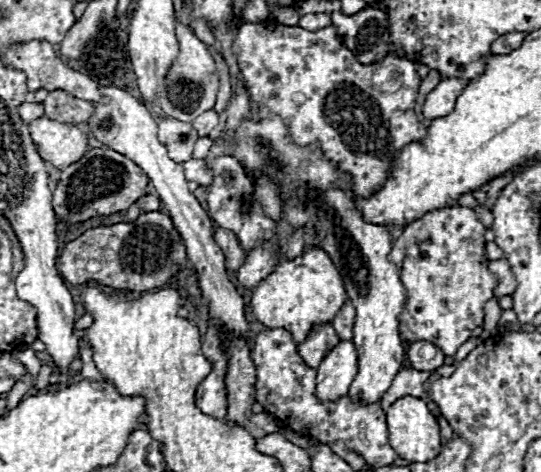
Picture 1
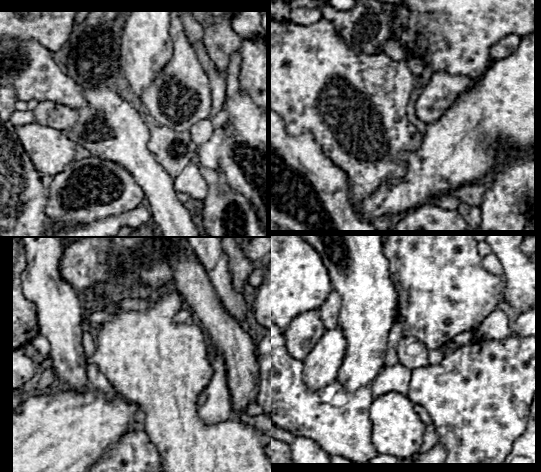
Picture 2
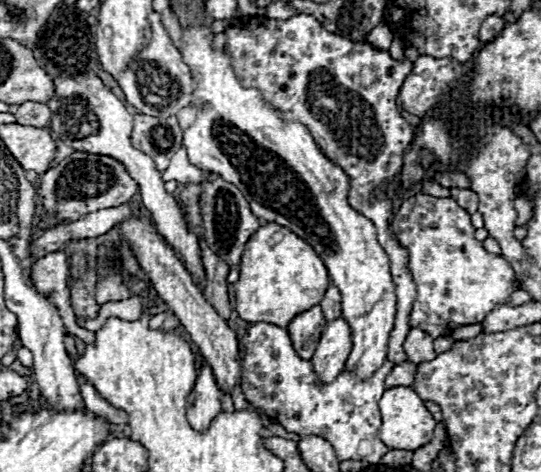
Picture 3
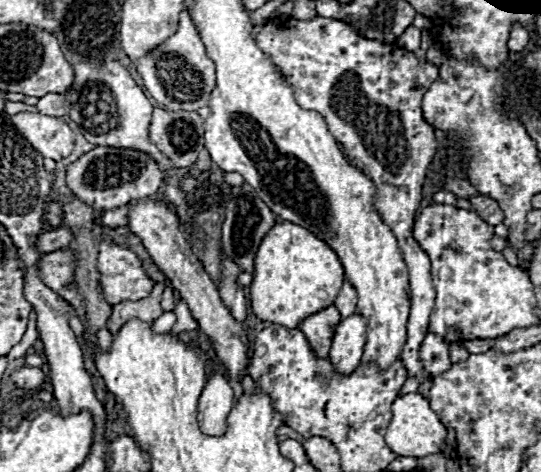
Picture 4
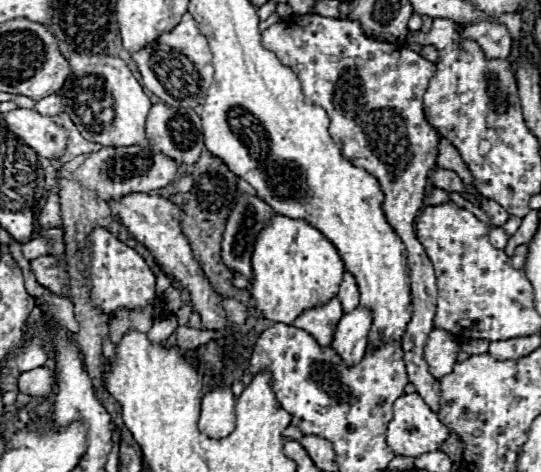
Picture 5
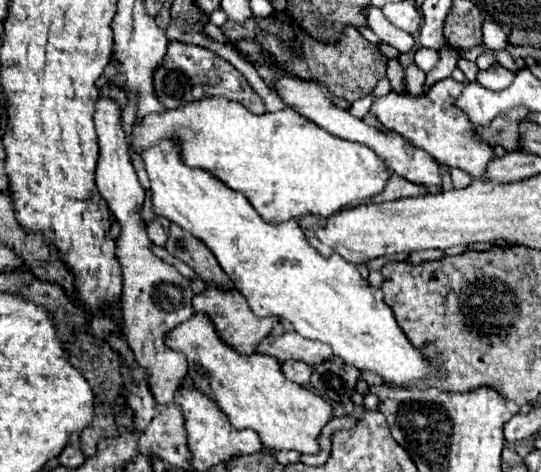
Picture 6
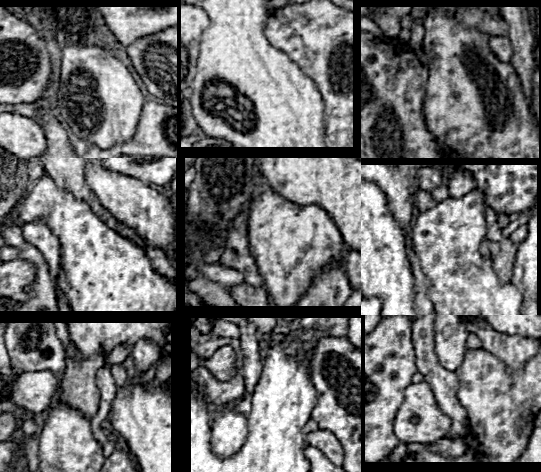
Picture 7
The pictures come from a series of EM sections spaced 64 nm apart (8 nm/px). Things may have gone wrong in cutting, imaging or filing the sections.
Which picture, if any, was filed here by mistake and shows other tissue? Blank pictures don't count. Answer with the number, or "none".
6

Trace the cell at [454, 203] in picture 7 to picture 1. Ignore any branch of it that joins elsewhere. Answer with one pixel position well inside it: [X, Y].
[442, 260]

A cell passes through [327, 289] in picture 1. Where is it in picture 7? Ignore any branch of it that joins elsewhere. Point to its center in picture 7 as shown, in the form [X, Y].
[291, 244]

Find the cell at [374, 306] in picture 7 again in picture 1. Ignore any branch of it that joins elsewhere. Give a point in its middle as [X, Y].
[336, 374]

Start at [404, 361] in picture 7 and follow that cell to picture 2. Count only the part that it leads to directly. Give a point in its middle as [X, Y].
[340, 420]

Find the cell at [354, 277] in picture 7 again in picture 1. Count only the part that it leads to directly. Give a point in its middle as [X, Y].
[343, 324]

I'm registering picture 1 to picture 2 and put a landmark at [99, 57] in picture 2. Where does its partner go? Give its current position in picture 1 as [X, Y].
[104, 47]

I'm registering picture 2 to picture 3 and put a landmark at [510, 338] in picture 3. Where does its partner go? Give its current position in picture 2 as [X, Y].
[507, 351]

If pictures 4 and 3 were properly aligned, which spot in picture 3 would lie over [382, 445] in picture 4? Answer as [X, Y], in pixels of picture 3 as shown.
[374, 438]

